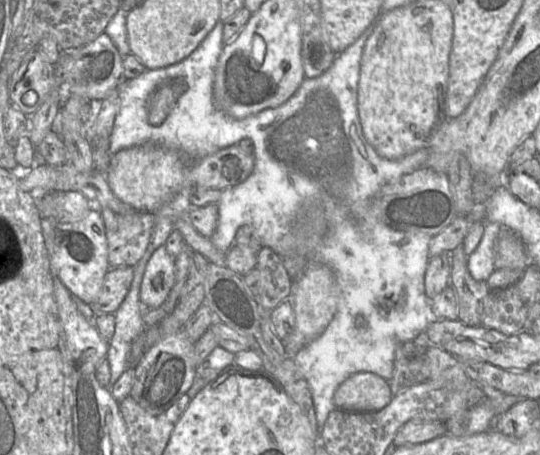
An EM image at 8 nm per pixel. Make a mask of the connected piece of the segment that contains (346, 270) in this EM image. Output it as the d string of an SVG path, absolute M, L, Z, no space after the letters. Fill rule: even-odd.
M377 19L369 25L369 27L352 45L350 45L347 49L345 49L340 54L337 54L337 57L334 63L325 73L323 73L322 75L316 78L305 78L302 84L300 85L300 87L298 88L298 90L283 104L274 108L267 108L255 115L249 116L244 119L235 119L229 116L225 112L218 109L214 101L215 70L217 67L220 54L222 53L223 47L225 45L222 38L223 25L224 25L224 22L219 20L214 26L214 28L211 30L211 32L199 44L199 46L188 57L186 57L182 61L167 67L147 70L146 72L144 72L143 74L141 74L140 76L134 79L123 79L120 82L118 86L118 90L119 90L121 103L120 103L120 107L117 112L115 122L113 125L113 130L110 136L109 152L111 155L113 155L122 149L144 145L144 144L155 144L155 145L163 146L170 150L182 152L183 154L188 155L189 157L205 157L205 156L214 154L221 149L227 148L232 145L236 145L245 138L249 138L253 141L254 143L253 155L255 158L254 170L252 174L243 183L222 190L221 198L217 203L218 211L219 211L218 225L215 232L212 234L212 236L209 239L211 243L219 251L223 253L227 253L230 250L230 248L233 245L235 245L234 244L235 236L238 229L243 225L250 225L256 230L261 244L263 246L268 246L272 248L281 257L283 261L283 265L285 269L287 270L289 276L291 277L293 283L295 283L295 281L302 276L305 268L311 262L321 262L328 265L332 269L335 275L338 288L339 288L339 302L338 302L337 311L334 315L334 318L332 319L330 324L327 326L325 331L318 338L316 338L315 340L307 344L305 347L303 347L293 357L297 367L304 375L311 389L313 403L314 403L315 412L316 412L317 434L318 436L320 436L328 415L330 414L330 412L336 409L334 404L334 393L337 387L342 382L344 382L348 377L359 372L372 372L381 376L385 380L389 380L392 377L392 373L393 373L395 350L397 346L402 346L402 344L407 341L413 341L416 347L416 357L419 357L420 355L425 354L427 347L431 344L425 332L428 325L435 318L433 317L433 313L431 310L430 300L427 298L425 294L424 275L425 275L427 265L431 259L429 254L429 243L432 237L419 231L395 230L388 227L372 213L372 206L371 206L372 198L379 192L379 190L385 184L391 181L395 181L399 179L400 177L402 177L403 175L410 174L414 172L415 170L425 166L427 159L429 157L429 147L427 146L426 148L421 148L409 155L403 156L395 160L389 160L377 155L375 150L371 147L371 145L366 141L364 137L361 123L359 120L359 115L358 115L358 85L359 85L359 78L360 78L361 58L362 58L363 50L365 47L365 43L368 40L368 38L371 36L374 28L377 25ZM176 78L182 78L187 84L187 89L180 96L176 106L170 112L166 120L161 125L152 126L149 122L148 100L151 97L151 95L161 85ZM306 206L317 207L317 209L320 209L323 213L323 216L326 220L327 227L328 227L326 235L324 236L319 246L316 248L315 258L312 261L308 261L308 259L305 256L290 254L291 252L296 252L296 240L294 238L294 235L292 234L294 222L296 221L298 215Z

